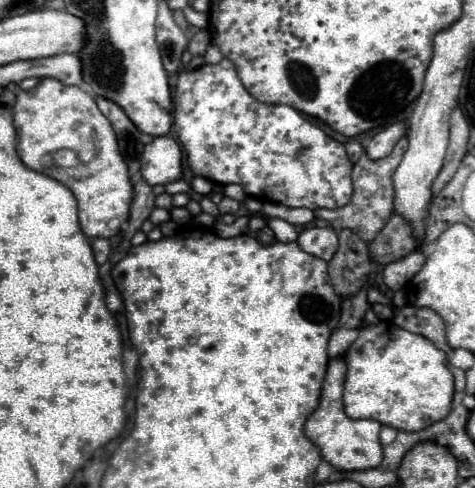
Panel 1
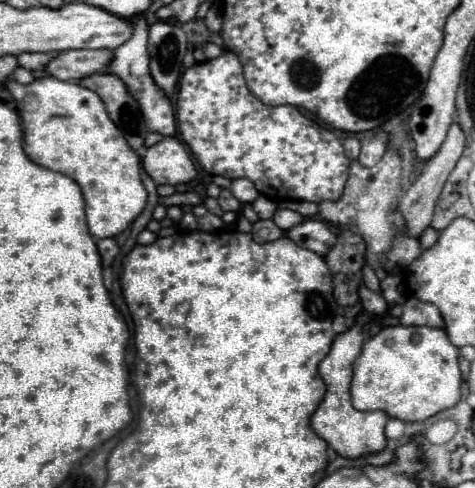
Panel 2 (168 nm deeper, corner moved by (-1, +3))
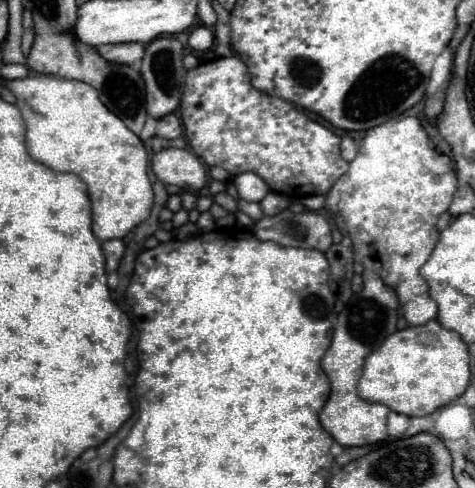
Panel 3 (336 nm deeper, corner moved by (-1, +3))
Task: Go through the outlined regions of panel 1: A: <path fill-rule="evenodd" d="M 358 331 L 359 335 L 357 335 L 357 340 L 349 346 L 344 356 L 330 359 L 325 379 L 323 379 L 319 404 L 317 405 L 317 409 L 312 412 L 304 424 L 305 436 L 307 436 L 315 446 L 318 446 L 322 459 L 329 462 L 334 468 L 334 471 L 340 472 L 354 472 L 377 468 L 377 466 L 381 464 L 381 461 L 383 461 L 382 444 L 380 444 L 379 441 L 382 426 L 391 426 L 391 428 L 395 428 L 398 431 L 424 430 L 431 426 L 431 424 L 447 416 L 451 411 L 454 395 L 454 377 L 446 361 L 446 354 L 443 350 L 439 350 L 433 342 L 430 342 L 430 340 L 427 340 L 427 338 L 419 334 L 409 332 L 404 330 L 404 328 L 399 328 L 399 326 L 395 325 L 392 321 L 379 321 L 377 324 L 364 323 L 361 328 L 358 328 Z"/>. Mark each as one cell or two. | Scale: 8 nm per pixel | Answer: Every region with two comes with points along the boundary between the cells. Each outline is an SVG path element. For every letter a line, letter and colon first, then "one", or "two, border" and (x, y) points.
A: two, border (343, 357), (345, 376), (341, 401), (344, 413), (348, 417), (376, 419), (382, 425)

